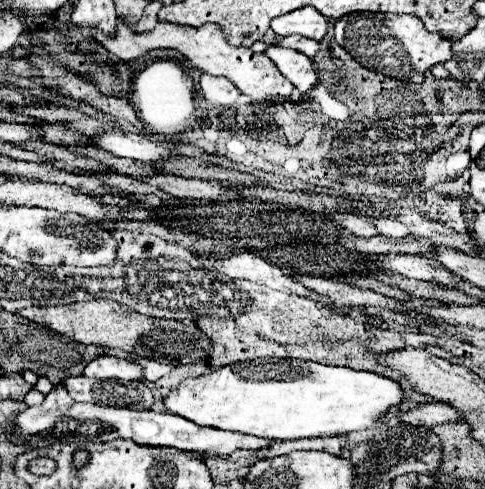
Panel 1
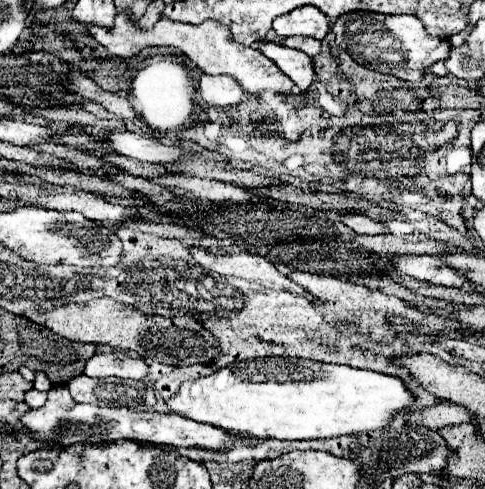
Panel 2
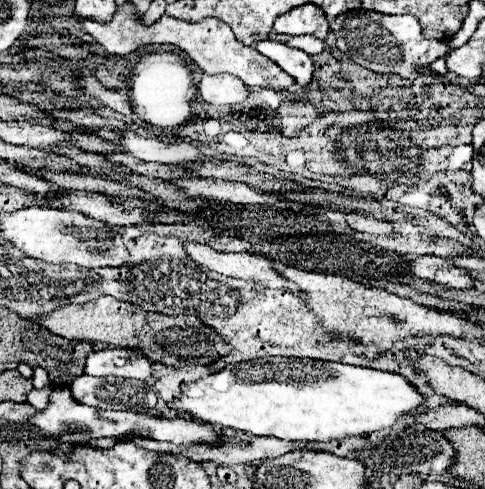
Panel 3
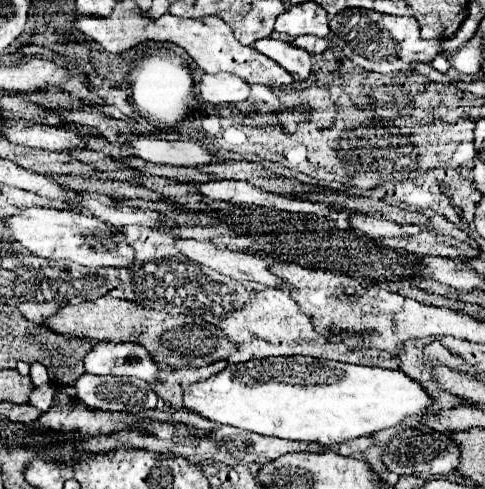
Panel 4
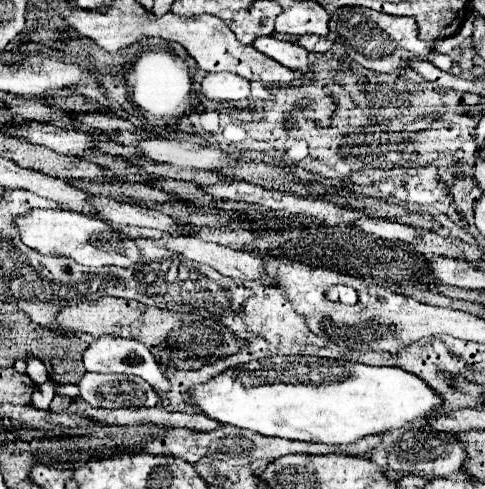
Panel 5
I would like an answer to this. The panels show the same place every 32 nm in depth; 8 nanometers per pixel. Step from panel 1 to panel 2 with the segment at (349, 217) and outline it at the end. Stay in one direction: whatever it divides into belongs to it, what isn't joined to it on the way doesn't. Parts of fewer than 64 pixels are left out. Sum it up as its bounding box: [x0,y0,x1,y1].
[342,214,384,234]

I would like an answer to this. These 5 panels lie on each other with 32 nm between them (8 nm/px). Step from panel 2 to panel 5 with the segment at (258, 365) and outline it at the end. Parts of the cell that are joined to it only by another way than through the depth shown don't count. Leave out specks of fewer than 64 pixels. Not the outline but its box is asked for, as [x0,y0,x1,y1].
[190,356,444,444]

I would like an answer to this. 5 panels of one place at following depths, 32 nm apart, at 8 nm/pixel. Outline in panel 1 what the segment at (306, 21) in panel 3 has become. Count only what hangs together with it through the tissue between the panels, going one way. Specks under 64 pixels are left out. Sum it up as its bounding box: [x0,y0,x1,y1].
[272,6,328,40]

